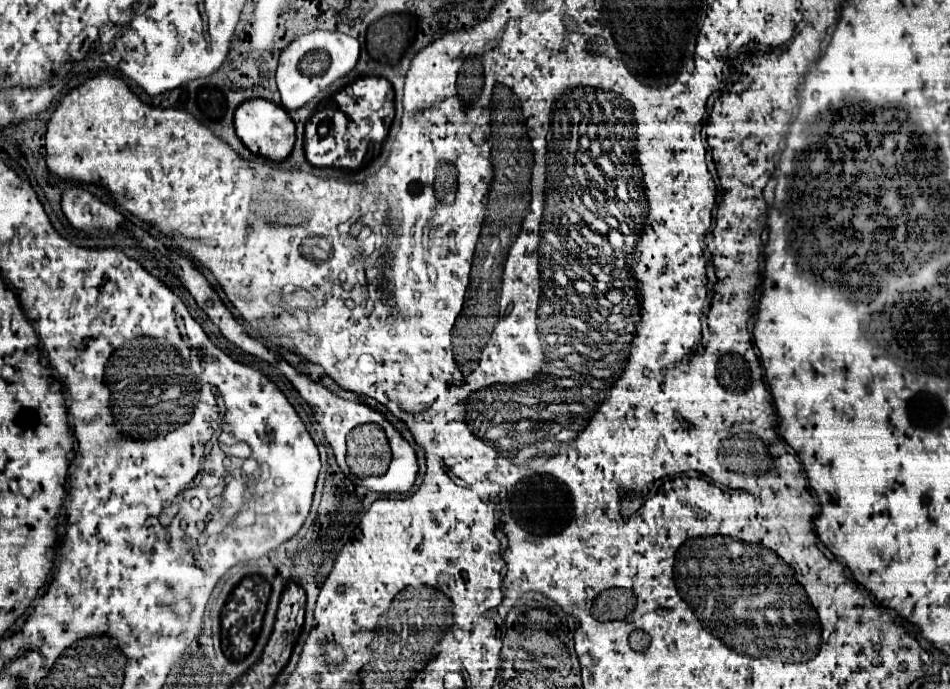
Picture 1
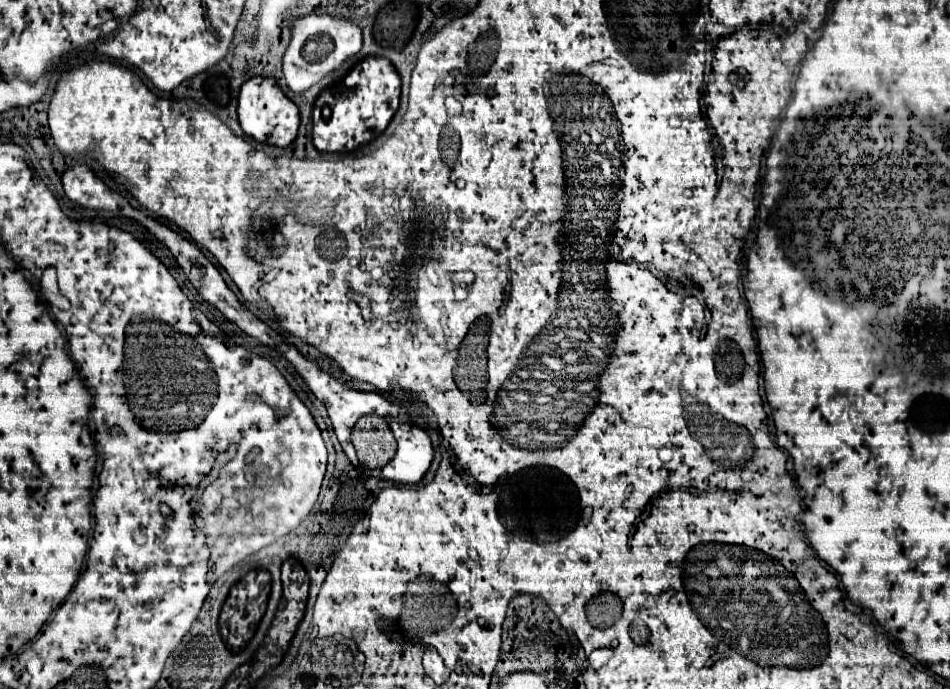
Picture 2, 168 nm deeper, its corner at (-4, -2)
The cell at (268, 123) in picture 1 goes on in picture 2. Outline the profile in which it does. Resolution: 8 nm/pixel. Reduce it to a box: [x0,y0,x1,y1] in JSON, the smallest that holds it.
[239,77,299,147]

